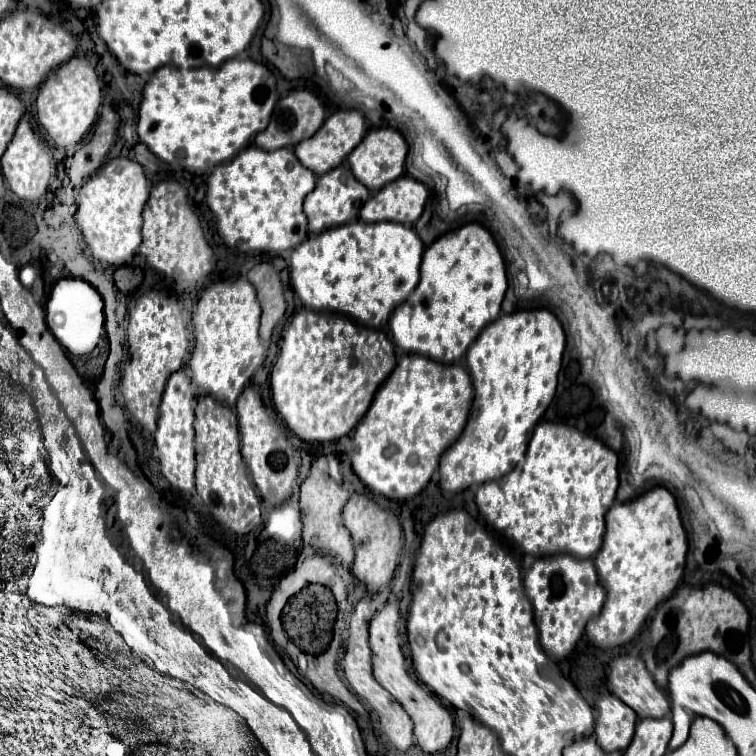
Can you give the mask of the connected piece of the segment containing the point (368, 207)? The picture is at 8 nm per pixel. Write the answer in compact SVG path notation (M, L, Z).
M402 176L378 190L360 210L364 222L400 222L412 226L426 204L428 190L422 182Z

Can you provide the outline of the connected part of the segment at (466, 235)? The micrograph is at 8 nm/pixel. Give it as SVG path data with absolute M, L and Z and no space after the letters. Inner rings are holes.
M468 224L438 238L422 258L420 284L390 318L392 340L398 348L450 364L462 358L486 324L498 318L508 288L500 250L480 224Z

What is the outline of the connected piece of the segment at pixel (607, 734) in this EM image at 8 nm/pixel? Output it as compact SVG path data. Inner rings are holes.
M604 694L596 702L596 726L594 736L604 752L624 752L634 736L636 714L630 706L624 706L614 694Z

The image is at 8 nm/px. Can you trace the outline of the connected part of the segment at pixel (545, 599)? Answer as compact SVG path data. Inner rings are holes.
M568 554L536 560L524 576L524 588L534 606L540 648L550 658L564 658L564 654L574 650L576 642L582 638L586 622L602 610L606 598L606 590L598 582L594 562L590 558L578 560Z

